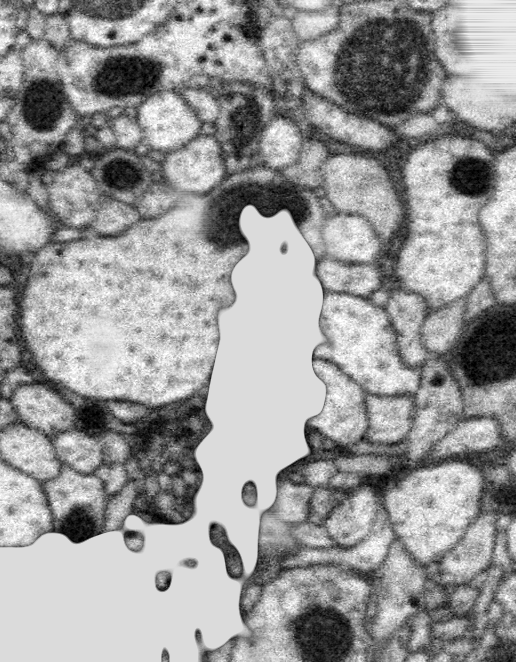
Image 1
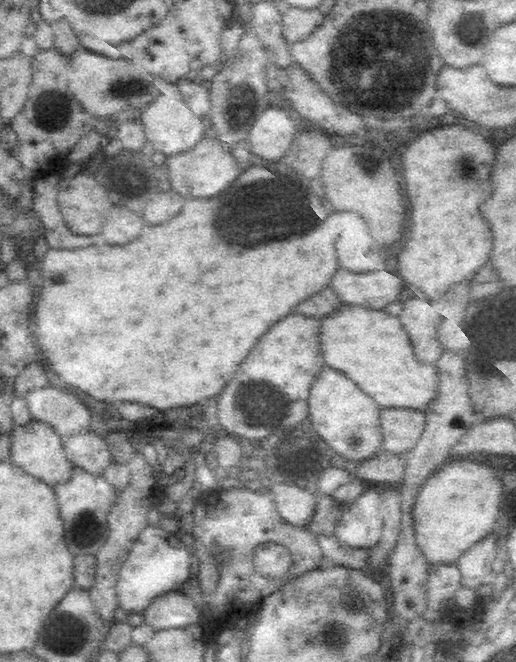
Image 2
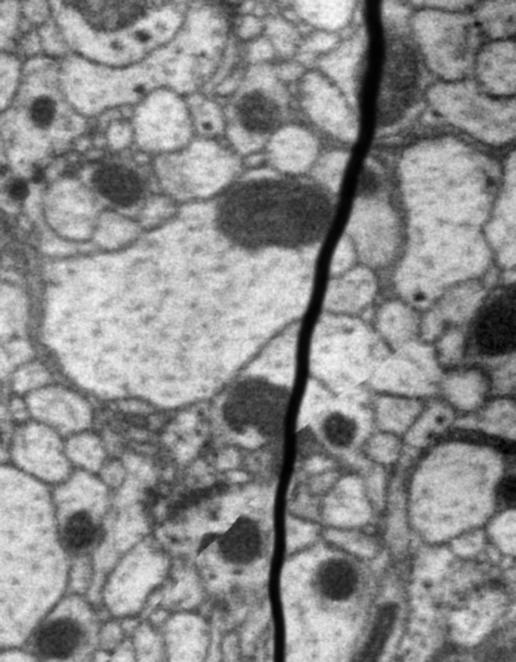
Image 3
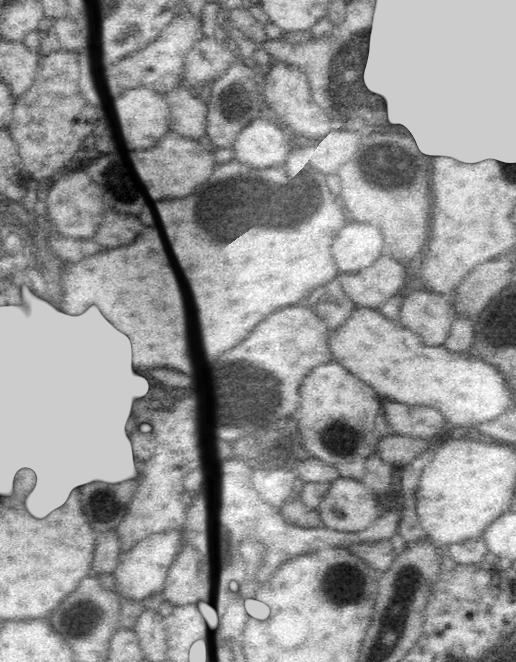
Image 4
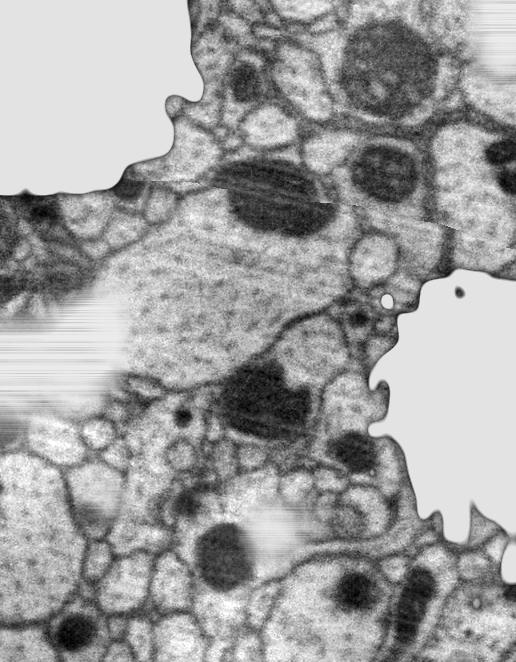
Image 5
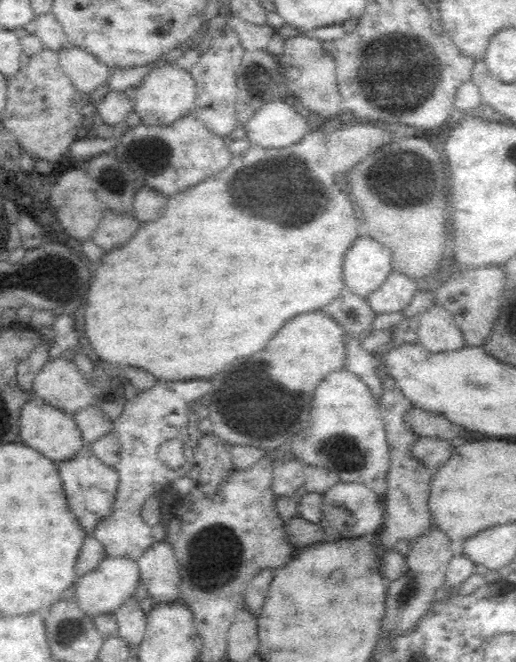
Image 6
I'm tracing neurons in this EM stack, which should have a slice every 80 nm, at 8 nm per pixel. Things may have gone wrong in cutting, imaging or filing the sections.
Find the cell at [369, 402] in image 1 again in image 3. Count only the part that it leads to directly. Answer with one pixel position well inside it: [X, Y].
[393, 414]

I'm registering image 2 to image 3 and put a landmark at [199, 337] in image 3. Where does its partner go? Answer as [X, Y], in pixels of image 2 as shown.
[201, 333]

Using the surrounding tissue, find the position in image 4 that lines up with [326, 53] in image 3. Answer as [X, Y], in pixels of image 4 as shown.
[292, 52]

